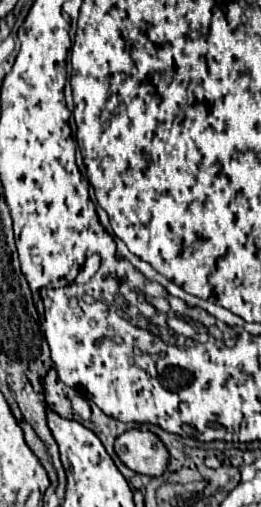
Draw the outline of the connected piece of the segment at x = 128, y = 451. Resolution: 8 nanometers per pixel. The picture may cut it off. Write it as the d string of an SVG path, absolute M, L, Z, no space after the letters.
M126 430L116 438L114 450L118 458L138 474L158 478L168 466L168 450L164 442L150 430Z

